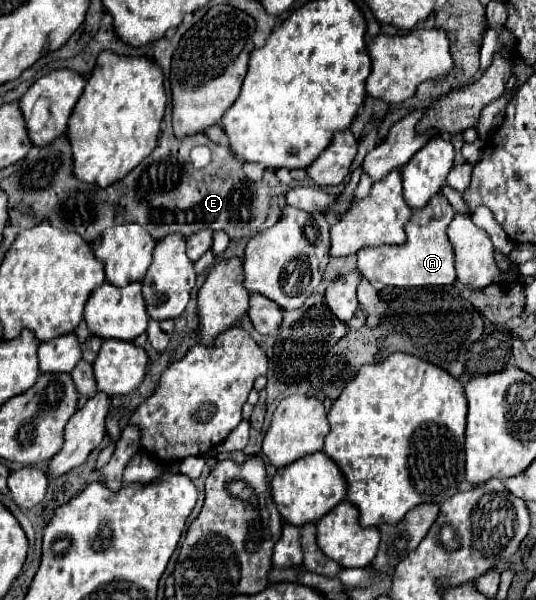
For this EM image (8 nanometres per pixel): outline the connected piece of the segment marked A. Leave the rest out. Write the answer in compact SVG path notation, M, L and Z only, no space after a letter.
M437 193L431 197L427 207L413 211L405 223L407 241L403 245L381 245L363 247L357 253L357 269L367 281L383 281L395 287L423 287L423 285L447 285L457 279L453 265L453 249L447 241L447 225L453 221L455 211L449 201Z

